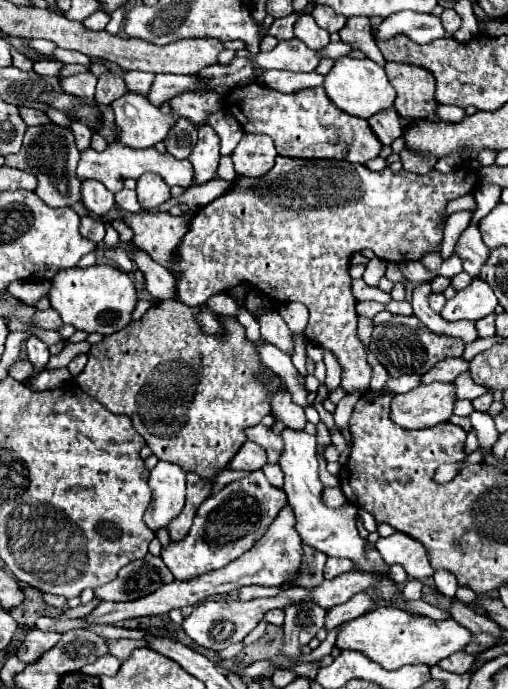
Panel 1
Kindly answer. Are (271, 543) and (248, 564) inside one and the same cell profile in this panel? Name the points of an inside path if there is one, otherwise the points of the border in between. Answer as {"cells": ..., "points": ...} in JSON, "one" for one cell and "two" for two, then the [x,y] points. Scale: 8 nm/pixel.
{"cells":"one","points":[[259,554]]}

